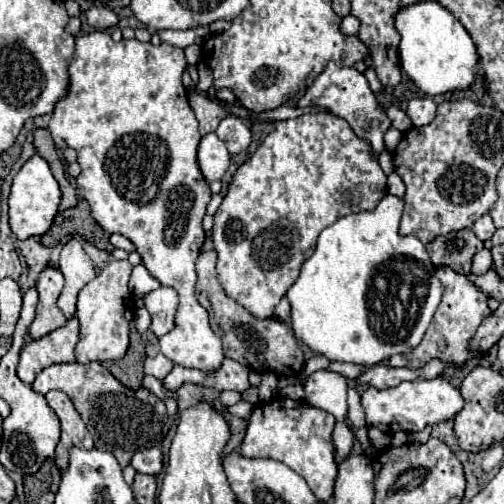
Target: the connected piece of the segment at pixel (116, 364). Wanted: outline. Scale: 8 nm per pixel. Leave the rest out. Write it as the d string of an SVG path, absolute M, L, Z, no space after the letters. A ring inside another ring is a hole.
M131 325L131 343L129 343L125 357L121 357L119 361L105 361L103 365L113 373L115 379L119 379L125 387L135 391L141 387L141 381L145 375L143 373L143 359L145 359L143 339L141 339L139 331L135 329L135 325Z

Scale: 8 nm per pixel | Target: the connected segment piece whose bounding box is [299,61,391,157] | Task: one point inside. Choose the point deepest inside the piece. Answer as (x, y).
(344, 91)

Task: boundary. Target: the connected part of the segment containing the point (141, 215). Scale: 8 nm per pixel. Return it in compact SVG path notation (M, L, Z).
M93 31L93 33L87 33L87 35L79 35L79 37L75 37L73 61L69 63L69 89L67 89L67 95L55 103L55 111L53 111L53 117L49 121L49 131L51 131L51 137L53 137L57 147L61 147L61 149L73 147L77 151L77 163L81 165L81 175L77 177L75 183L77 183L77 191L89 201L93 219L107 233L121 233L121 235L125 235L135 245L137 253L143 257L143 265L151 271L151 275L157 277L161 281L161 285L169 285L169 287L179 291L181 305L179 305L179 311L177 311L177 317L175 317L175 329L159 339L161 353L167 359L171 359L175 365L199 369L203 373L215 373L215 369L219 369L219 365L223 363L223 357L225 357L223 349L221 349L221 339L211 331L209 315L195 299L195 283L197 283L195 261L197 261L199 249L201 249L201 245L205 241L205 231L201 227L201 219L203 219L205 207L207 207L207 203L211 199L211 191L209 191L209 185L207 185L207 181L203 179L203 175L199 171L199 165L197 165L197 145L199 145L201 135L199 135L199 129L197 129L195 113L193 113L193 109L191 109L191 105L187 101L187 89L181 83L181 73L183 73L185 67L187 67L187 61L185 61L183 49L171 47L167 43L161 43L159 47L155 47L151 43L141 43L137 39L131 39L131 41L121 39L119 43L115 43L107 31Z

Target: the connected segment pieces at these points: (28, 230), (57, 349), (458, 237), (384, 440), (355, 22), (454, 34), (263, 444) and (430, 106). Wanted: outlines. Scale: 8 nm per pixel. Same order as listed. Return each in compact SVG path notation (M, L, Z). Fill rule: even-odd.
M35 153L21 165L21 169L17 171L11 183L9 225L11 225L13 235L17 239L27 239L27 237L41 237L43 233L47 233L47 229L51 227L57 215L59 201L61 201L61 191L59 191L55 177L51 175L47 161Z
M71 317L63 327L51 331L47 337L35 339L21 349L21 359L17 365L17 377L31 385L45 367L55 363L73 363L75 345L79 341L79 321Z
M471 229L451 231L443 237L435 237L427 243L427 251L431 255L431 261L435 267L447 265L457 273L469 275L471 271L471 259L477 251L483 249L483 241L475 237Z
M375 427L369 429L369 439L371 439L371 443L373 443L377 449L385 449L385 447L389 447L389 443L391 443L391 437L389 437L387 433L375 429Z
M345 15L341 19L341 31L345 35L357 35L357 31L359 31L359 19L353 17L353 15Z
M417 1L415 5L401 7L395 15L395 29L401 35L401 69L423 93L433 97L455 89L469 89L473 85L473 69L479 61L475 43L463 29L463 23L447 7L439 5L439 1Z
M273 397L269 403L259 403L247 421L245 439L241 443L241 455L245 457L271 457L295 473L299 473L313 495L319 501L329 501L333 495L333 485L337 477L337 463L333 459L333 419L323 409L316 408L305 401L293 401L289 397Z
M419 97L419 99L411 99L409 107L407 107L407 115L411 117L415 127L423 127L429 125L435 117L435 101L431 97Z

